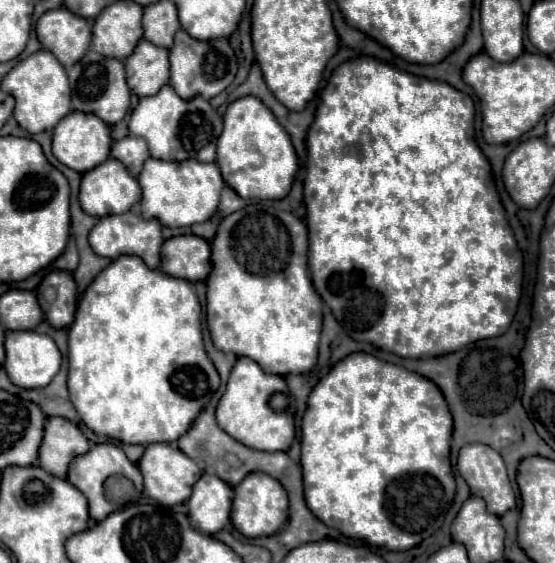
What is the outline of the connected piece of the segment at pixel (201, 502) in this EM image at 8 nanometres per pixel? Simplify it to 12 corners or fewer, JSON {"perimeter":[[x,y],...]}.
{"perimeter":[[203,473],[187,499],[191,527],[207,535],[229,523],[233,489]]}

